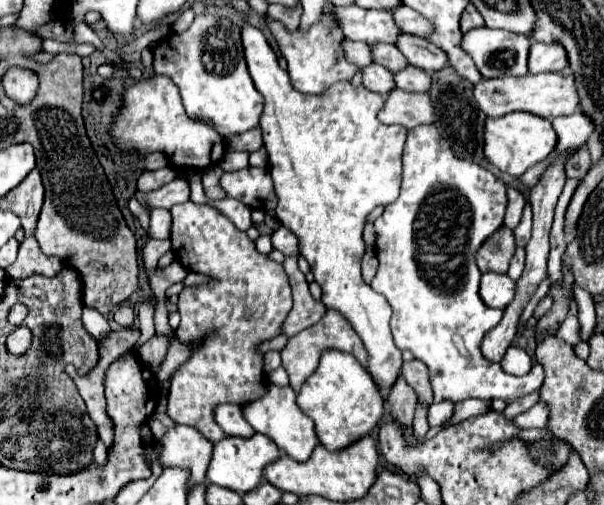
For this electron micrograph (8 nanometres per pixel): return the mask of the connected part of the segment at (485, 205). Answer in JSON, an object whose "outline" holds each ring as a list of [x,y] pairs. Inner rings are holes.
{"outline":[[[420,125],[408,131],[402,153],[402,169],[400,197],[394,203],[386,205],[386,211],[374,221],[378,233],[376,255],[380,267],[372,281],[372,289],[376,293],[382,293],[392,305],[390,327],[396,347],[402,351],[412,351],[416,359],[428,365],[434,403],[458,403],[470,397],[486,401],[506,399],[512,403],[534,389],[540,389],[540,385],[544,383],[544,370],[539,364],[533,365],[526,375],[518,377],[506,373],[499,363],[486,361],[480,353],[480,343],[484,335],[500,323],[502,311],[486,307],[478,295],[478,283],[474,283],[478,281],[476,251],[484,243],[484,239],[492,235],[504,221],[504,213],[508,207],[506,183],[498,179],[492,171],[466,159],[458,159],[434,125]]]}

